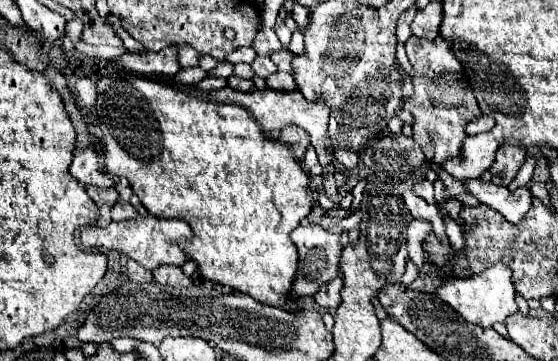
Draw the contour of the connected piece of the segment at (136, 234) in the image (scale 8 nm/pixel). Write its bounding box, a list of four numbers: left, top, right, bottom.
[82,216,194,270]

